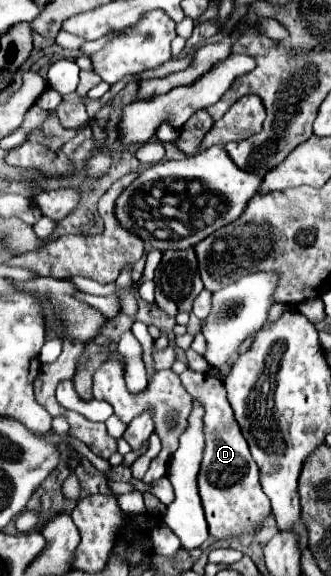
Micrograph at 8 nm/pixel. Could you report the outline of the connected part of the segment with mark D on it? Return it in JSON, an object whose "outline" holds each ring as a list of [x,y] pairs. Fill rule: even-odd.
{"outline":[[[191,369],[181,375],[183,387],[203,405],[203,433],[205,433],[205,451],[201,469],[197,475],[199,497],[203,503],[205,519],[209,525],[209,533],[215,539],[229,539],[235,535],[255,535],[261,529],[263,521],[271,515],[271,501],[261,489],[259,467],[255,465],[249,445],[243,439],[239,423],[235,421],[235,413],[231,403],[227,401],[227,391],[221,379],[211,373],[195,373]]]}

